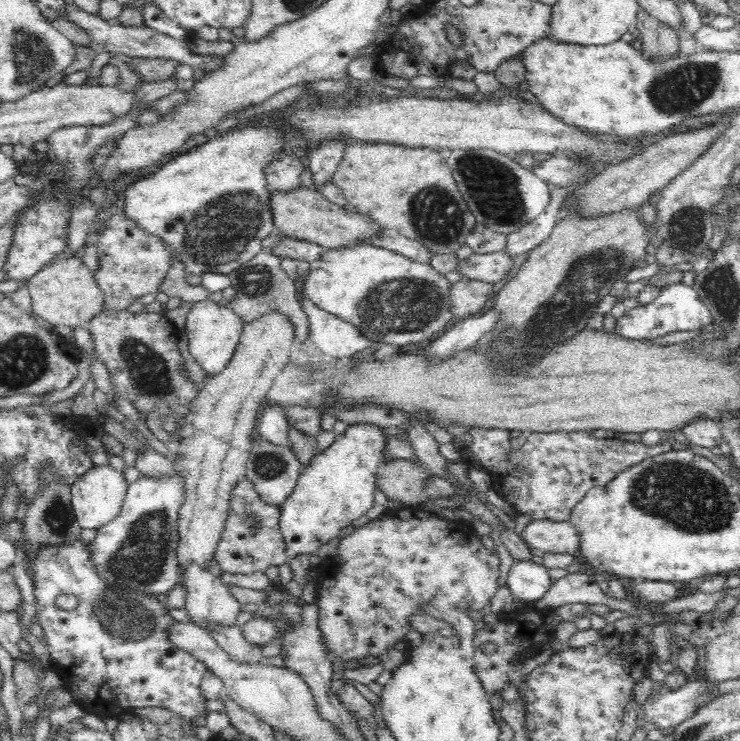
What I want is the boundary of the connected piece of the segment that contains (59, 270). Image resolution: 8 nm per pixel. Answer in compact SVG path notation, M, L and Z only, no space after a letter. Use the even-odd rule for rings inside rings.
M78 256L49 262L40 272L26 280L32 299L32 312L50 324L70 327L85 326L105 304L104 291L98 286L95 271Z

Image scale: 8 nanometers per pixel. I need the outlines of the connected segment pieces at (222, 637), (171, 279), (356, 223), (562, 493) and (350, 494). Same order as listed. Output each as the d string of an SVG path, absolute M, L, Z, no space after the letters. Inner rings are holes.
M238 625L234 628L218 628L211 636L238 664L252 666L252 664L259 664L258 662L262 660L263 652L260 646L250 644Z
M172 254L172 268L166 275L164 282L160 284L160 289L168 296L178 296L184 302L199 303L208 299L210 296L209 290L204 290L201 285L193 286L186 281L186 276L183 271L183 266L175 261Z
M303 183L293 189L274 189L269 191L269 214L273 226L282 235L297 240L316 244L325 250L341 248L356 240L364 240L374 236L374 232L382 231L355 210L342 210L328 202L321 191L305 186Z
M472 428L469 434L474 440L465 449L458 451L459 460L468 460L468 470L475 468L488 472L494 478L492 490L518 516L528 518L529 523L544 520L550 523L565 522L572 508L584 499L588 491L609 484L618 472L623 472L642 460L672 451L672 444L667 440L654 446L648 446L644 442L631 442L626 435L600 440L592 436L591 431L584 429L572 433L528 433L526 443L518 448L514 447L515 440L510 437L509 431Z
M354 424L349 426L346 434L338 436L336 442L321 455L316 455L309 468L301 472L294 495L290 496L287 504L280 511L279 531L285 544L285 564L300 556L316 556L318 550L325 544L335 543L336 537L341 537L352 529L352 523L368 514L374 505L374 476L380 464L381 450L387 440L380 432L380 427L372 424Z

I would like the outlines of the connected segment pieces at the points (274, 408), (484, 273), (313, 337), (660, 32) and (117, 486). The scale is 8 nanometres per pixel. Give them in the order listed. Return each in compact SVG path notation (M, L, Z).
M267 403L262 416L259 417L258 437L262 442L270 443L274 447L288 448L292 447L290 427L285 423L281 415L283 408L275 403Z
M508 249L488 254L472 254L468 260L459 260L457 269L463 276L486 282L500 282L516 268L516 255Z
M300 295L302 307L309 318L307 337L317 350L322 350L328 356L352 356L366 347L374 348L355 326L326 312Z
M644 10L638 12L636 27L638 36L642 40L641 55L652 64L662 64L683 55L680 51L680 38L664 27L658 20L646 14Z
M110 466L99 467L96 471L85 475L70 489L76 521L84 530L98 530L116 520L122 511L128 486L123 473Z

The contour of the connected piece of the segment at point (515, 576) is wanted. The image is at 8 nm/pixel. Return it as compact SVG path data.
M515 562L508 575L507 588L511 595L526 605L542 601L552 584L548 570L534 562Z

